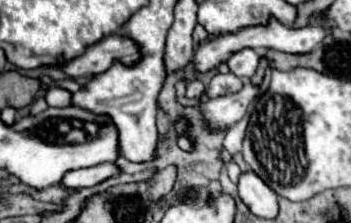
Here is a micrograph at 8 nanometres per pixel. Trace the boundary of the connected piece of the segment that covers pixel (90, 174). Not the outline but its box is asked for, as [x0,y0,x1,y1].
[63,163,121,189]

